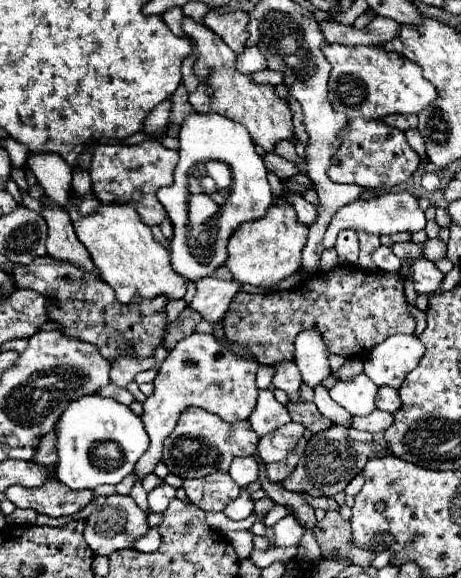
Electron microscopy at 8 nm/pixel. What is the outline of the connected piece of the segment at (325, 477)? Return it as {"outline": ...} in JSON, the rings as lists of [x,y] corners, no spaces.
{"outline":[[[333,425],[327,431],[315,433],[307,441],[307,447],[305,447],[295,471],[281,485],[285,489],[289,489],[289,491],[295,491],[295,493],[305,491],[305,493],[311,493],[315,497],[319,497],[319,495],[335,495],[335,493],[343,491],[357,473],[363,471],[365,463],[369,461],[371,453],[375,453],[375,451],[381,451],[381,447],[375,445],[375,443],[371,443],[371,445],[357,443],[347,435],[347,427]]]}

